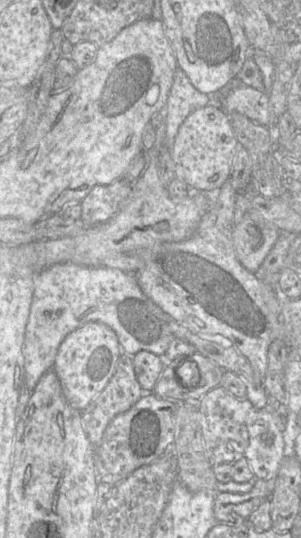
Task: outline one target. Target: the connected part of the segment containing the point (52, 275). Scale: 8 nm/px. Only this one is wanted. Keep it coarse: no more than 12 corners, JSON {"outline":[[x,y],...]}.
{"outline":[[72,262],[34,279],[23,356],[32,394],[87,322],[163,358],[170,318],[134,273]]}

